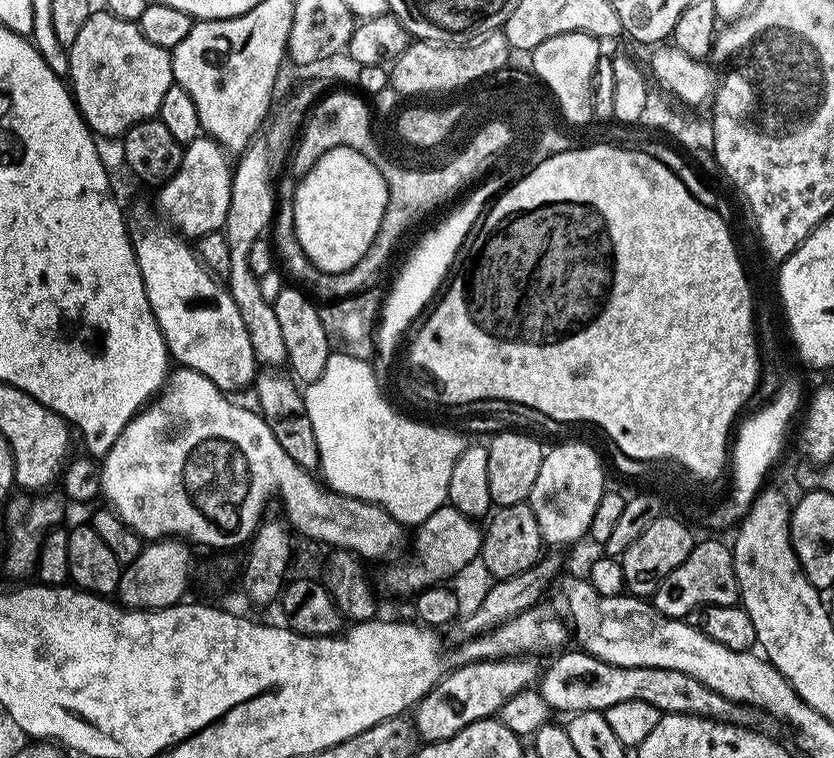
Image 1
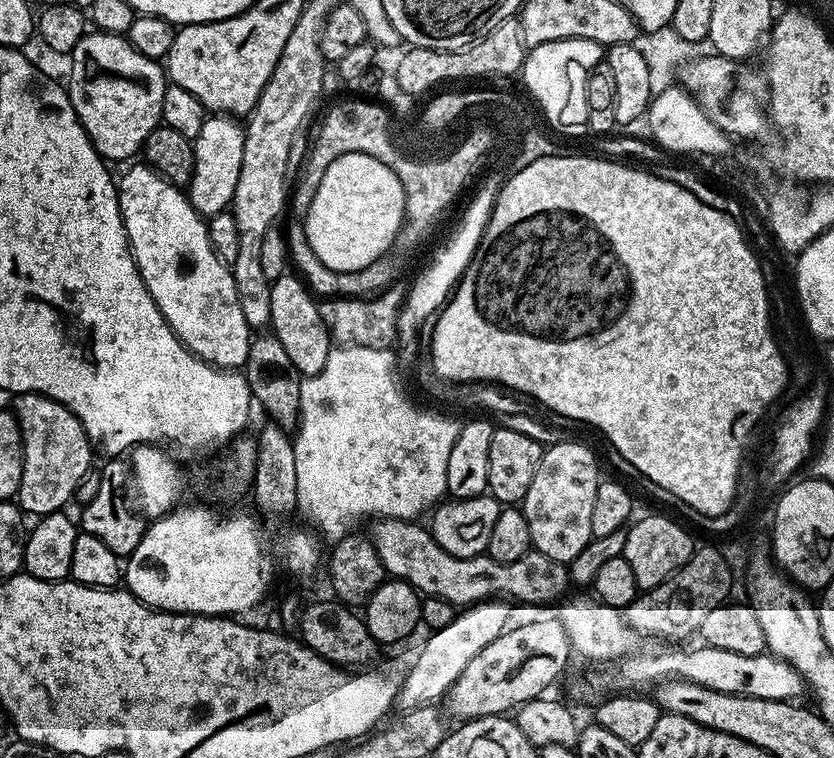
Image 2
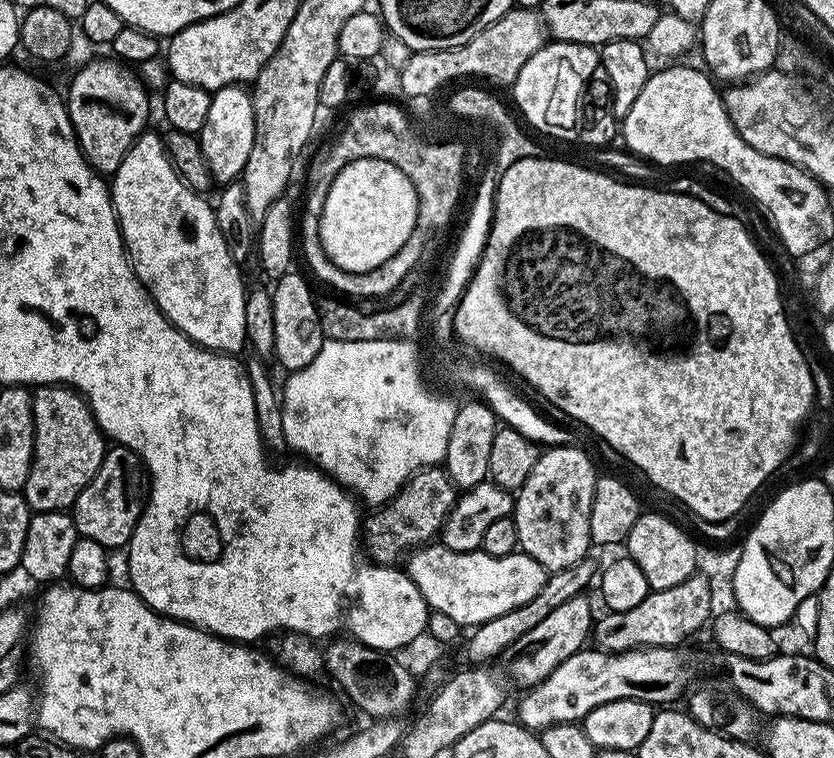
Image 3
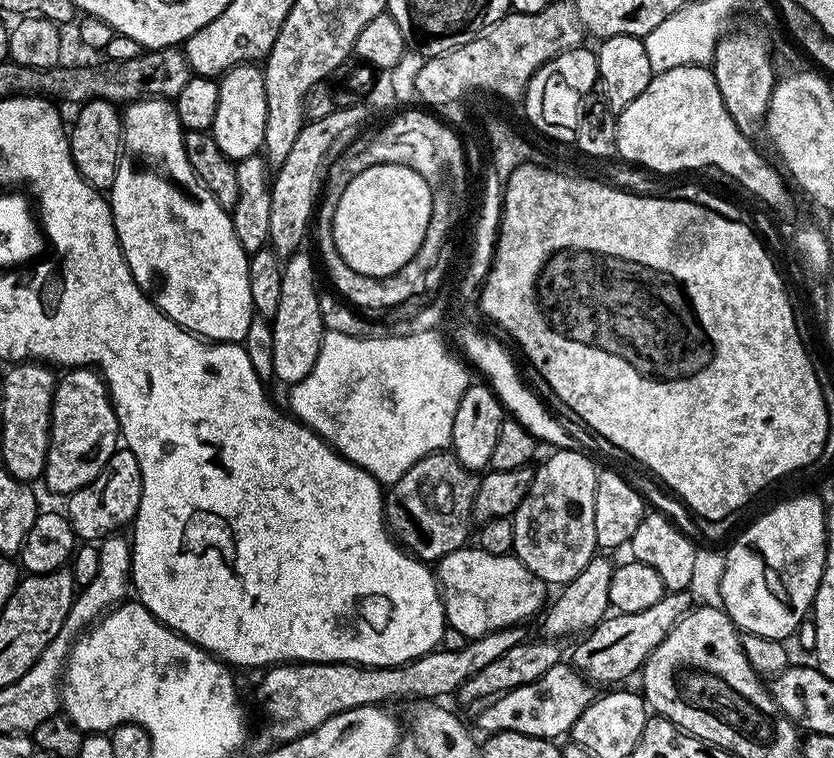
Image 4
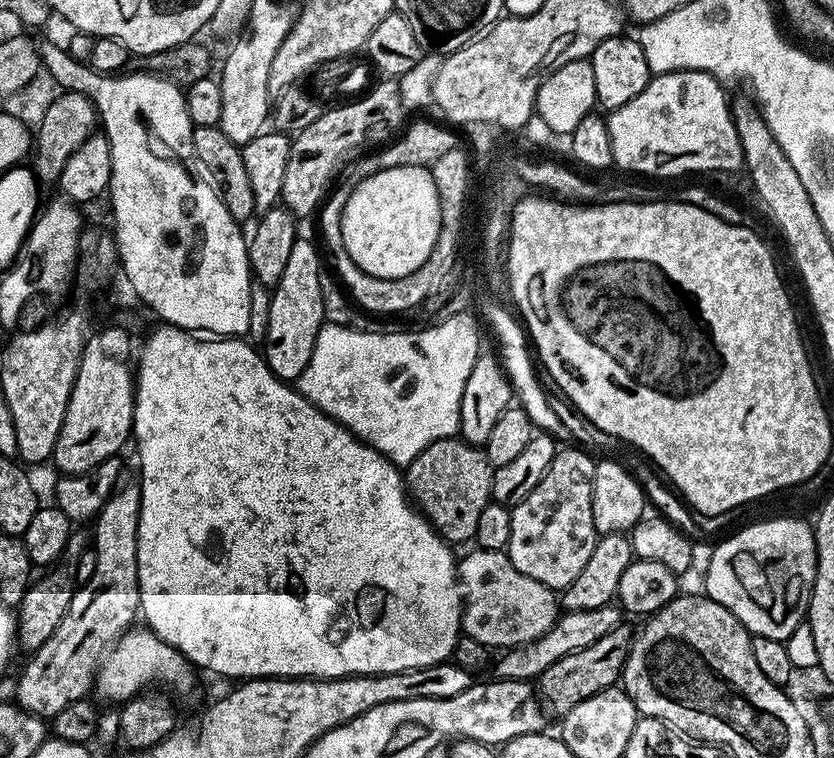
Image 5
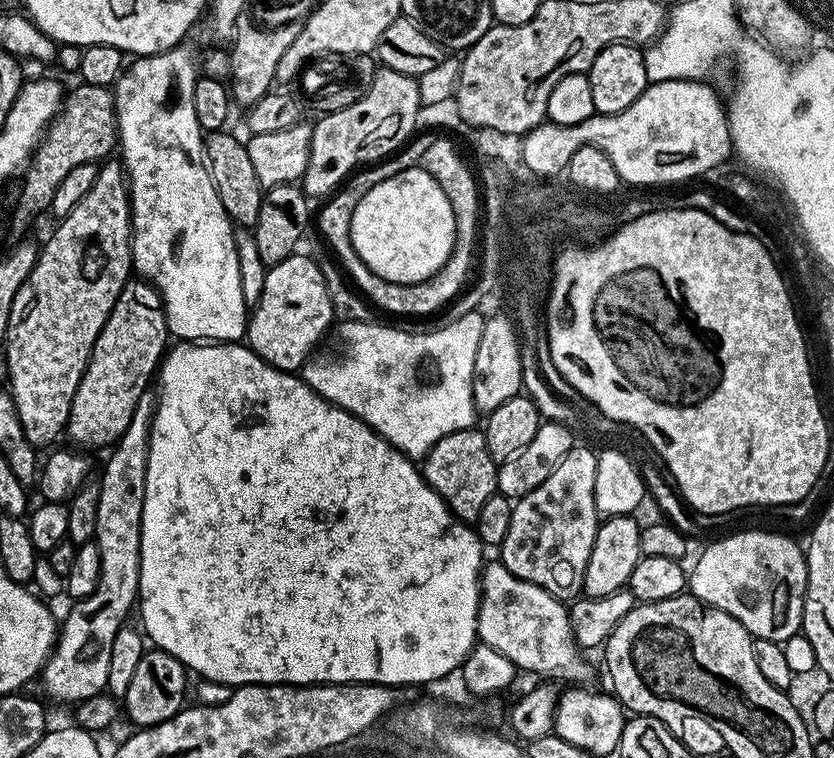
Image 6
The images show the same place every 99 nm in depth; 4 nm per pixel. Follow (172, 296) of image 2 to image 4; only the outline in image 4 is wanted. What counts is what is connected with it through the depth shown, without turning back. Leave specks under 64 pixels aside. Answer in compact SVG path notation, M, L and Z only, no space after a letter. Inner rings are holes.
M157 98L155 100L137 100L129 103L122 112L122 155L119 159L120 165L116 171L116 177L110 189L110 203L112 206L112 217L118 234L120 249L124 251L126 266L130 266L130 274L134 274L134 282L143 289L149 287L155 280L160 280L160 289L154 292L156 305L178 326L182 326L187 332L194 332L197 336L209 342L243 342L250 322L254 315L252 299L250 298L250 282L248 281L248 258L249 253L242 250L242 246L235 236L234 226L229 209L223 208L206 190L203 182L194 174L190 166L190 158L186 158L184 149L185 129L180 125L180 119L175 107L167 99Z

